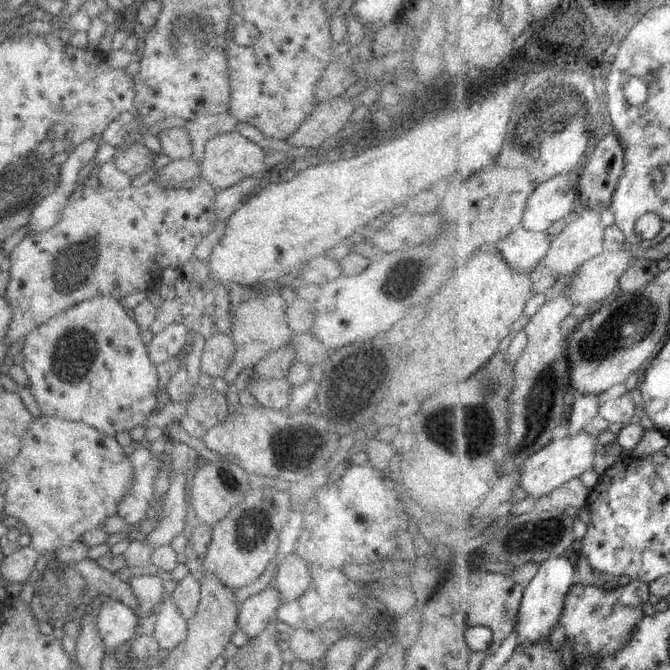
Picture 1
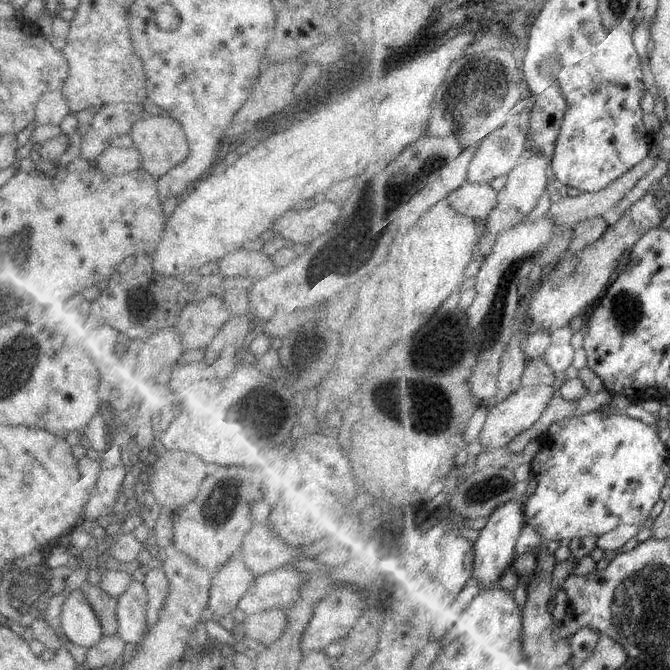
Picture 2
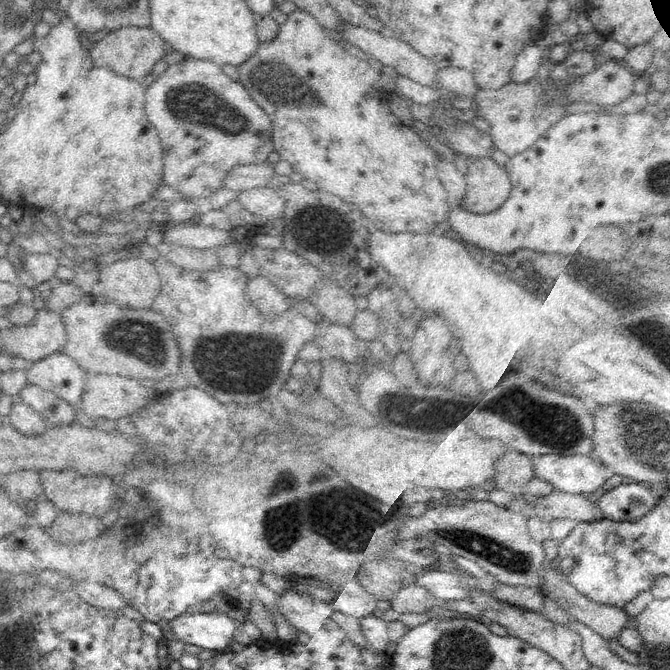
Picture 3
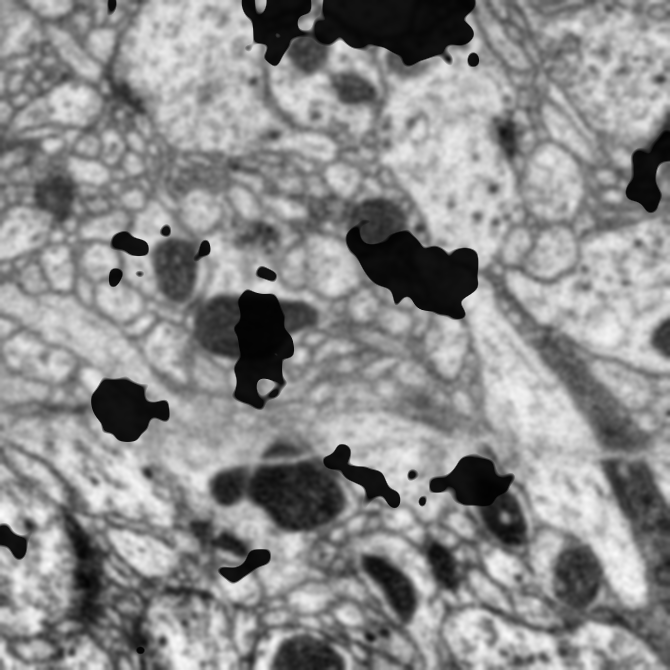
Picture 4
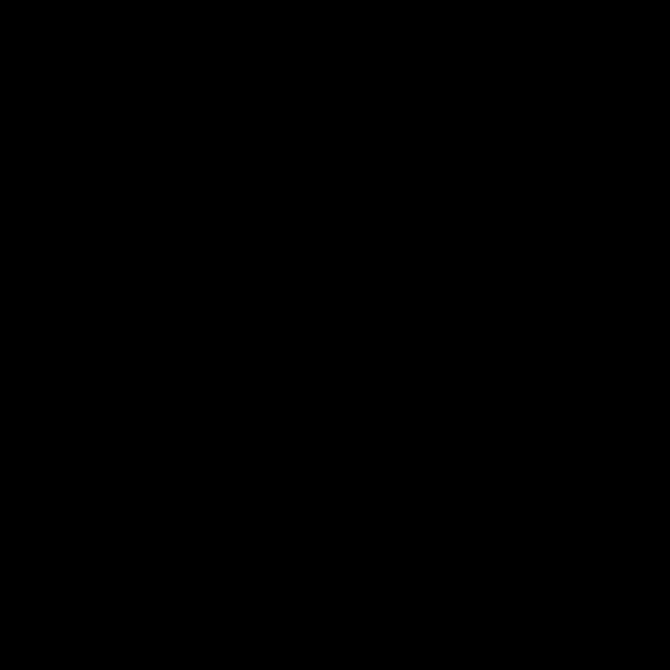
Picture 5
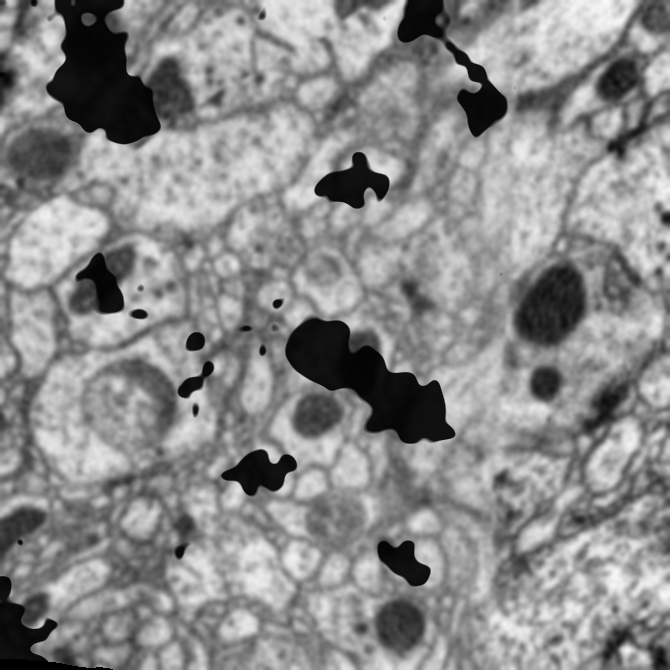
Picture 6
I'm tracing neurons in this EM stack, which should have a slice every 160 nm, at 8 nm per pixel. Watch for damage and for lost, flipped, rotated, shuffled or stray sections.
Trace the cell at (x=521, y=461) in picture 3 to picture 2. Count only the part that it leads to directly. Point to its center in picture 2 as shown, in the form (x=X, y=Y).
(x=478, y=201)

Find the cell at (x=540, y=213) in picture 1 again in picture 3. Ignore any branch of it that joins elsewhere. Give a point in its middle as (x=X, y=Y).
(x=573, y=475)

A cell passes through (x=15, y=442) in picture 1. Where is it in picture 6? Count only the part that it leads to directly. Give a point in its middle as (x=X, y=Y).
(x=33, y=331)

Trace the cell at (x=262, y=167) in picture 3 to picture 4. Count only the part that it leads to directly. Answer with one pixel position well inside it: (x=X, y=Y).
(x=191, y=60)

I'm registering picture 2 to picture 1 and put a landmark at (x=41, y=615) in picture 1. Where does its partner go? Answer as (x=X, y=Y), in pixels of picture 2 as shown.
(x=5, y=617)

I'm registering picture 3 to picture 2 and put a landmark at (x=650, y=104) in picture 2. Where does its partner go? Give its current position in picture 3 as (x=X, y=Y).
(x=661, y=600)

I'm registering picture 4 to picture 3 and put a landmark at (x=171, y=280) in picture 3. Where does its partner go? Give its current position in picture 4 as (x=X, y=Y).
(x=221, y=224)

